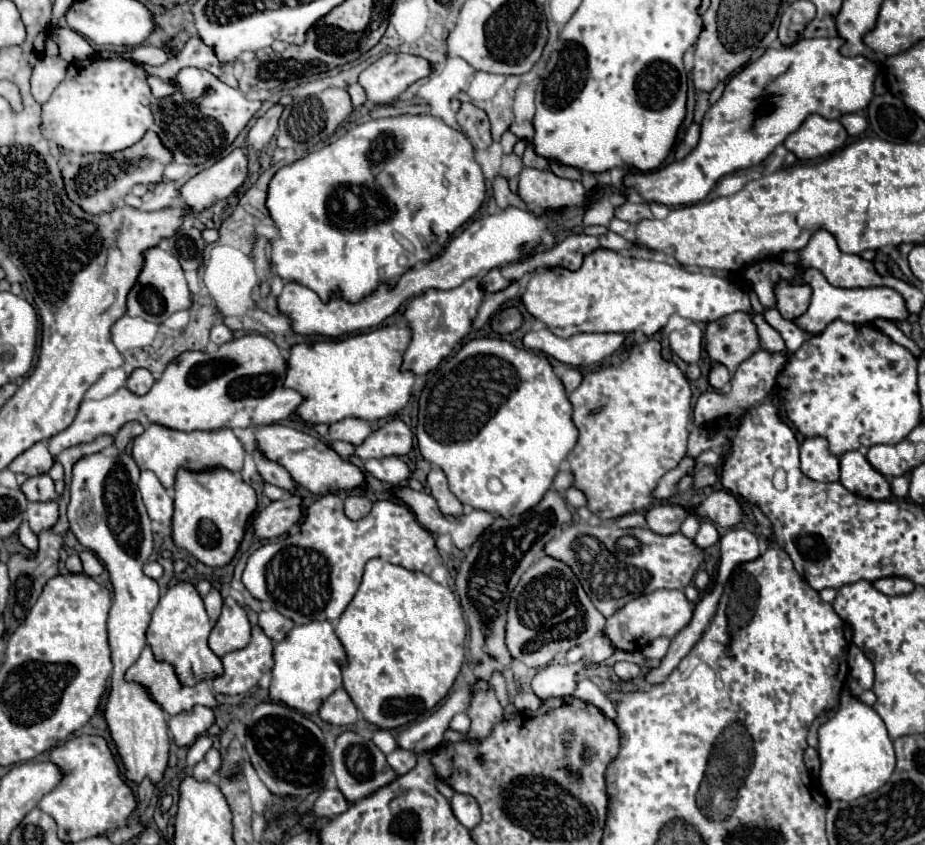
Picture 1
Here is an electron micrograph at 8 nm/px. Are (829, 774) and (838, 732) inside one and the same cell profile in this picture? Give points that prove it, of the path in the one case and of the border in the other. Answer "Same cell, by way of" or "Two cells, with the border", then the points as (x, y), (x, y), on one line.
Same cell, by way of (834, 758)

